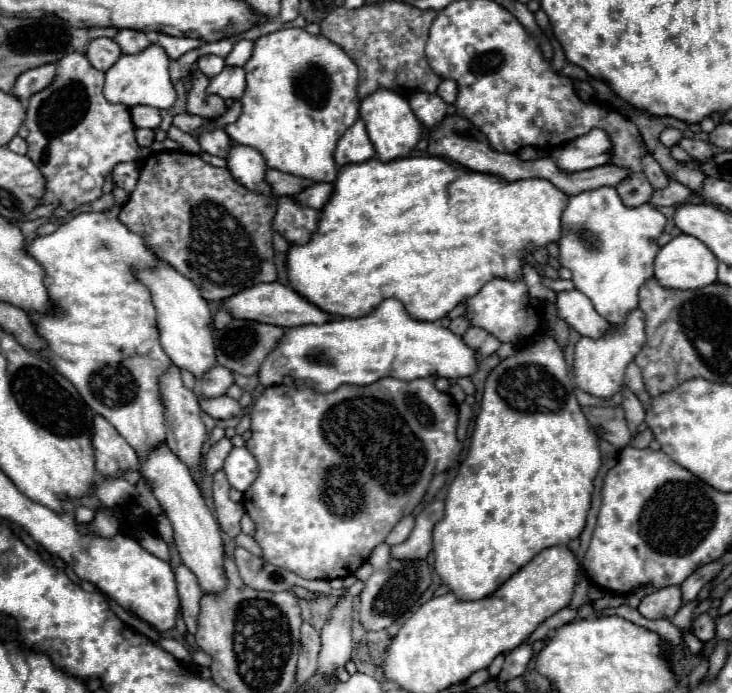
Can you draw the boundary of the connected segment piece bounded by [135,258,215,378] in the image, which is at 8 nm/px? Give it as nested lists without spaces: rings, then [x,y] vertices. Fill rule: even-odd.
[[[159,258],[153,268],[137,270],[135,276],[151,292],[151,300],[157,310],[159,338],[165,354],[171,358],[175,366],[189,370],[197,378],[201,378],[207,370],[215,366],[215,348],[213,348],[211,312],[205,298],[199,294],[199,288],[189,278],[185,278],[183,274],[179,274],[175,268],[171,268]]]

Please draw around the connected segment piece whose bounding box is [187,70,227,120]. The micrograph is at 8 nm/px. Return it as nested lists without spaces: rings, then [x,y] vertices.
[[[195,70],[191,74],[191,90],[187,96],[187,112],[215,120],[215,118],[225,114],[227,104],[221,96],[207,94],[207,86],[209,86],[209,78],[203,72]]]

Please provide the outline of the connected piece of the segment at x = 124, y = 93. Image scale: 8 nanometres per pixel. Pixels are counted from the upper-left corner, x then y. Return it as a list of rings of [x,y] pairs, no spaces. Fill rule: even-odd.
[[[151,44],[139,54],[123,54],[105,74],[103,94],[113,104],[125,104],[127,108],[147,104],[159,110],[171,108],[177,100],[177,92],[169,78],[169,58],[159,44]]]

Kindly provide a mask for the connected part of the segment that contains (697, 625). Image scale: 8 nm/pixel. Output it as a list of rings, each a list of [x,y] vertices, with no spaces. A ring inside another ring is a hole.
[[[699,614],[697,618],[693,618],[691,628],[693,628],[693,634],[701,642],[707,642],[707,640],[711,640],[715,636],[715,624],[713,624],[713,618],[709,614]]]

